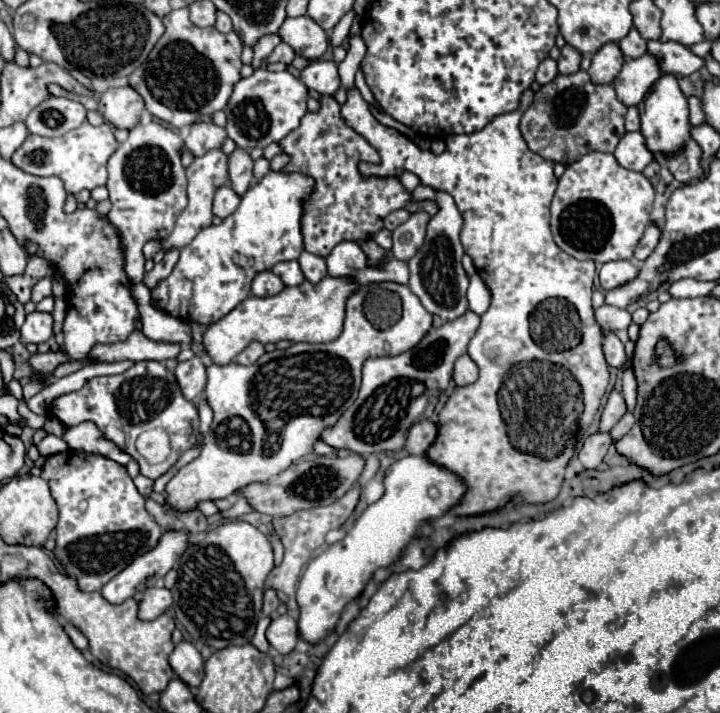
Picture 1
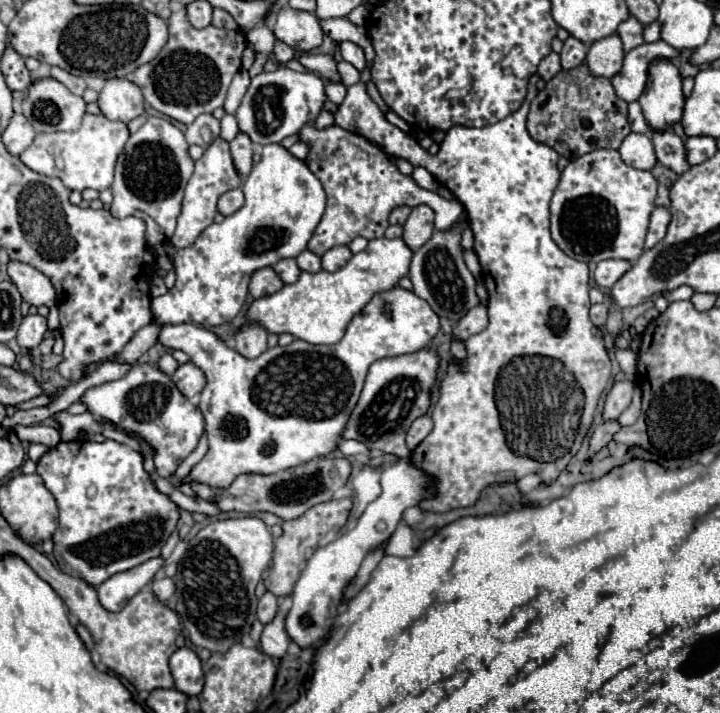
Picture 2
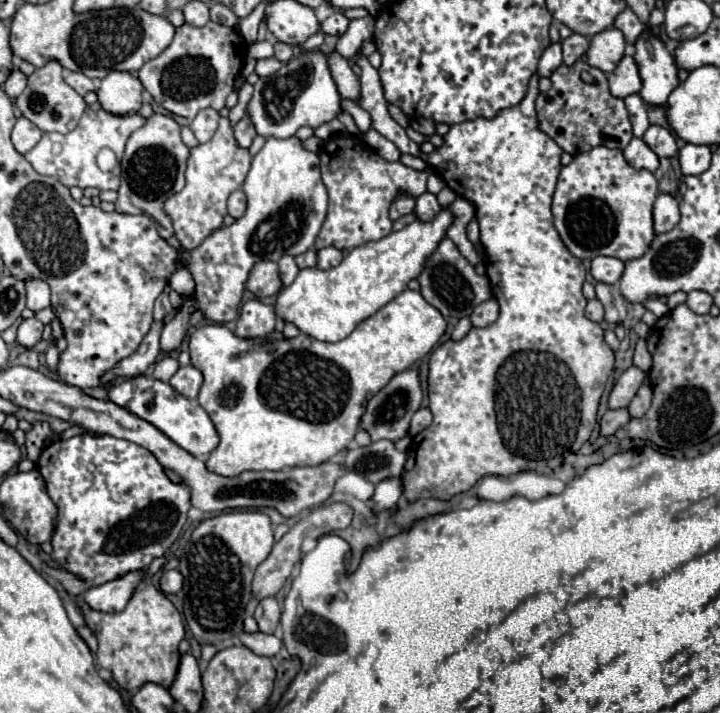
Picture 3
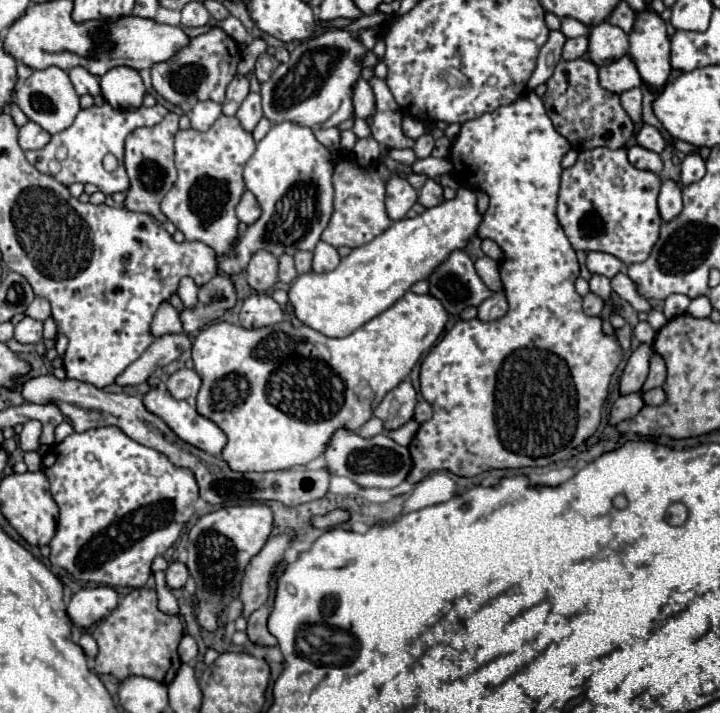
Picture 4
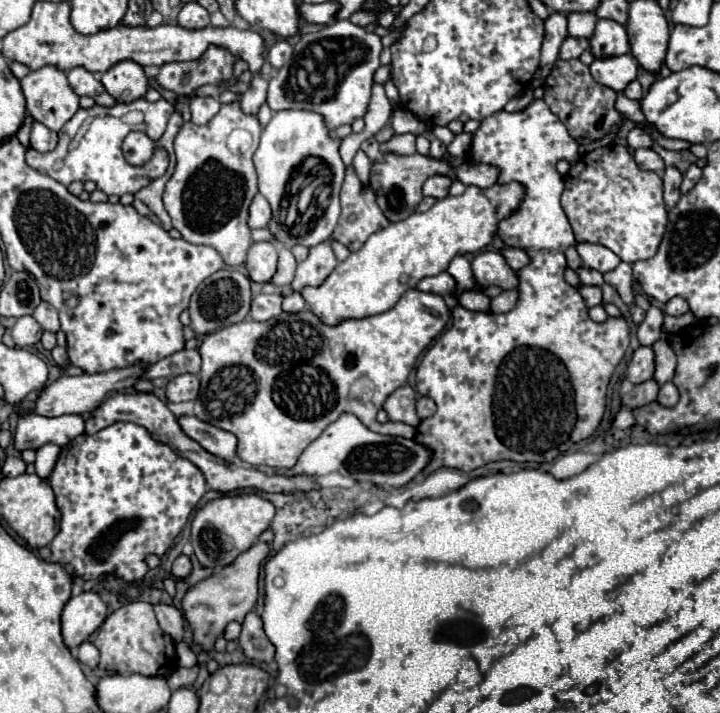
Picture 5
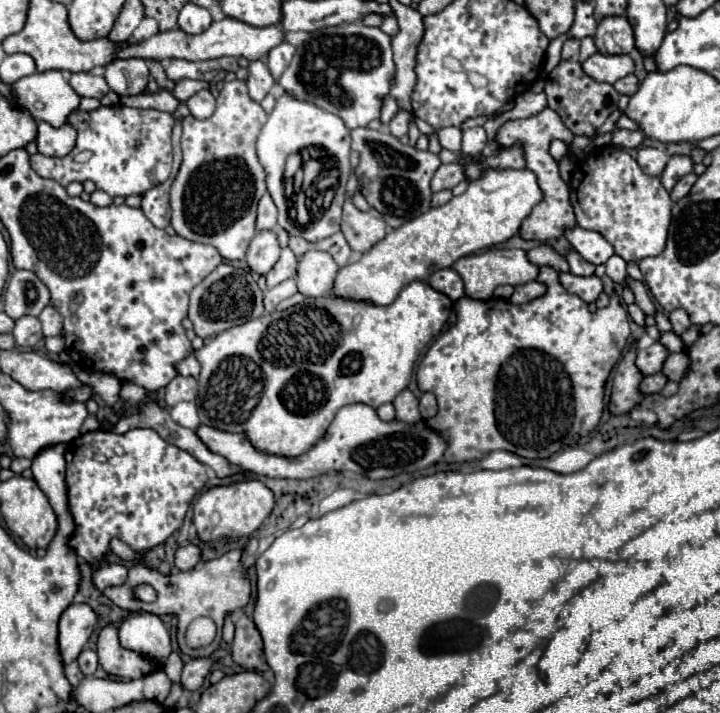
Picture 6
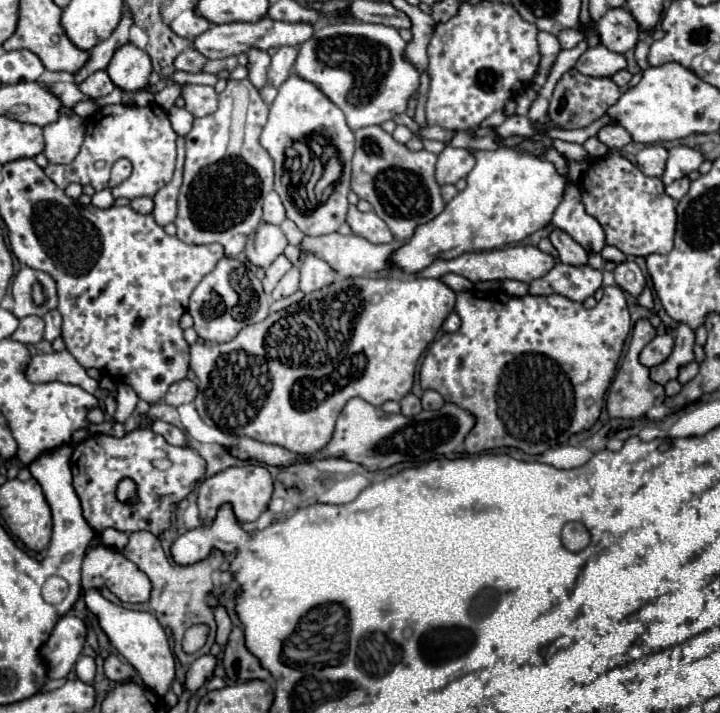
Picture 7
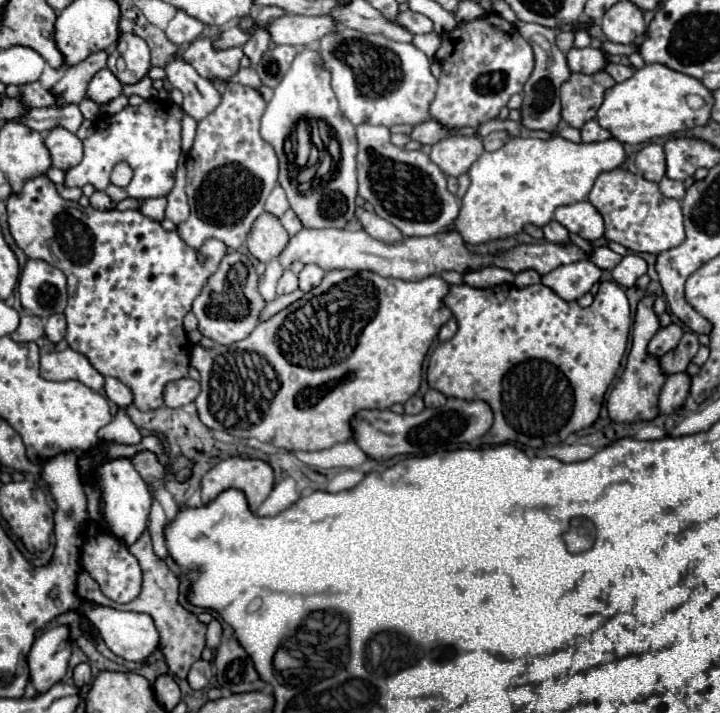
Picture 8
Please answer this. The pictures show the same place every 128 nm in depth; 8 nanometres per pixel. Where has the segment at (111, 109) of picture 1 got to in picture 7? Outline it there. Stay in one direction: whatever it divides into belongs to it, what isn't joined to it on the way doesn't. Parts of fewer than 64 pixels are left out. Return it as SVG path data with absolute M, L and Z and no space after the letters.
M128 42L114 52L106 72L118 88L128 92L140 90L148 84L148 76L152 72L150 56Z

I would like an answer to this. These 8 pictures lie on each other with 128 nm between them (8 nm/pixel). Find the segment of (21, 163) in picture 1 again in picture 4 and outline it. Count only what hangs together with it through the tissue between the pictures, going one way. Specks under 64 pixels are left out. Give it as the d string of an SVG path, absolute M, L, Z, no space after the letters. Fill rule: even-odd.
M108 102L102 106L92 106L86 110L80 110L76 120L72 122L70 128L64 132L58 132L52 136L52 140L40 148L40 150L28 150L26 158L32 166L36 166L40 172L53 176L64 186L70 186L74 182L92 182L96 184L104 194L116 194L116 192L126 192L128 190L128 176L124 168L124 138L132 132L132 128L140 126L154 126L158 124L168 110L162 104L156 104L152 108L140 106L136 110L124 110L124 108L112 108ZM58 148L66 148L66 156L58 158ZM112 152L118 157L118 168L114 172L106 172L102 168L102 156Z

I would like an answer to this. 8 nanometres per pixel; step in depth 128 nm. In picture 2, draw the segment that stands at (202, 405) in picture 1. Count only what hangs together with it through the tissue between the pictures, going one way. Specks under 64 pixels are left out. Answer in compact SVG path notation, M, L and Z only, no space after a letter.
M202 436L202 440L200 440L200 444L198 444L198 448L178 466L178 470L174 472L174 480L178 480L178 478L186 478L188 474L190 474L190 470L204 458L204 454L206 454L206 450L208 450L208 440L206 440L206 436Z

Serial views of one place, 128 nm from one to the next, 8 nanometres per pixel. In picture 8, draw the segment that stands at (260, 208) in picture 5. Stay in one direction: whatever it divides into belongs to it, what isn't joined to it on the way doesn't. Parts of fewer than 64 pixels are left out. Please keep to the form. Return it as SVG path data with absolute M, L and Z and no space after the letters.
M276 186L276 188L270 192L268 200L266 200L266 212L270 212L270 214L274 214L274 216L280 218L288 208L290 208L290 204L288 204L288 198L286 198L284 188Z

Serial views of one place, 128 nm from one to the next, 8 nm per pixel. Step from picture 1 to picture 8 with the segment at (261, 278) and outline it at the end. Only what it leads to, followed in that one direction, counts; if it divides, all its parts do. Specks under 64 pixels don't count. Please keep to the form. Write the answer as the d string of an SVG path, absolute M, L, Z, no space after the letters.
M262 212L256 218L256 224L252 224L246 246L254 258L258 258L260 262L270 262L280 256L280 252L288 244L288 238L290 236L288 232L284 232L284 226L278 218L270 212Z

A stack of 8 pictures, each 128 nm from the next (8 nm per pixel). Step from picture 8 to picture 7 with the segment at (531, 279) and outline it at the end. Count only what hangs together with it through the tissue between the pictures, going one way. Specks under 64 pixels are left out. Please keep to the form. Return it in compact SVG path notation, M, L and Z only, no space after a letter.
M504 280L502 286L504 286L504 290L506 290L510 296L524 296L524 294L528 294L528 284L526 284L526 282Z

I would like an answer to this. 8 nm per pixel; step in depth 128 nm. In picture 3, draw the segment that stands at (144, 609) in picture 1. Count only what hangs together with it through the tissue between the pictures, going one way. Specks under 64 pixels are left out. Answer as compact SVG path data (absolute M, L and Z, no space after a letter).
M166 570L160 578L160 588L166 594L176 594L182 588L182 582L184 582L184 578L180 576L178 570Z

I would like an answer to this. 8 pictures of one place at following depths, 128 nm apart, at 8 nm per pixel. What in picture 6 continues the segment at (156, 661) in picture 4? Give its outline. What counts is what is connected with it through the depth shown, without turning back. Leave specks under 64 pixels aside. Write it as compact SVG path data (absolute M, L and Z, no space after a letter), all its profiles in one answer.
M106 626L100 632L96 652L98 652L98 660L100 660L100 666L104 668L104 672L114 678L136 680L136 678L142 678L142 676L150 674L152 670L156 670L156 666L150 660L142 658L140 654L136 654L132 650L124 650L120 646L116 626Z

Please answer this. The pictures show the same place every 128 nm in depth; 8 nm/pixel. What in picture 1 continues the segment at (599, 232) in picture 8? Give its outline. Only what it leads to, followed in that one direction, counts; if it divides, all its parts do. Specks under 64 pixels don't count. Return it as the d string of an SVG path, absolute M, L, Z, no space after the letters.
M628 260L608 262L600 268L600 286L604 290L612 290L616 286L622 286L622 284L634 280L636 274L638 274L638 268Z

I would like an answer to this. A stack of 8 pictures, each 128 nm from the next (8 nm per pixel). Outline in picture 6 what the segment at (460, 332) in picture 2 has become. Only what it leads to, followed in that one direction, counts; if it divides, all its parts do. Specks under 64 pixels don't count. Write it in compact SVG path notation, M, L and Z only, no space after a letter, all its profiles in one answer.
M532 280L532 282L528 282L528 284L516 286L510 302L514 302L514 304L524 304L524 302L530 302L530 300L534 300L534 298L544 296L544 292L546 292L546 286L544 286L542 282Z

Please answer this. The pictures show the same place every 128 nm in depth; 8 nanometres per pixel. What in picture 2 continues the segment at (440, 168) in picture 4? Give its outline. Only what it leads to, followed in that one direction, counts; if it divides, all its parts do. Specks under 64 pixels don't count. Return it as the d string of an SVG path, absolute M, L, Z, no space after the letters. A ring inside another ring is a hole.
M310 122L300 130L300 140L312 146L306 162L328 196L326 212L308 242L308 250L318 256L334 246L348 246L356 236L364 236L366 240L382 238L388 228L388 216L398 206L414 208L418 204L428 204L436 212L436 230L448 230L458 222L466 222L464 206L456 198L446 200L436 192L420 188L412 176L404 176L378 146L360 134L348 132L336 124L326 130L316 130L314 122ZM464 250L464 260L466 260L468 270L470 270L476 278L480 278L480 262L478 262L476 252L474 252L474 250Z

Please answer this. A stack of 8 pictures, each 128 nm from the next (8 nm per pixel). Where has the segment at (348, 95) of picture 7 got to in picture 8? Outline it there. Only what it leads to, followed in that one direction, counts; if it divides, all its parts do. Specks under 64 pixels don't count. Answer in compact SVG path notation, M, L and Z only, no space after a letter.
M342 28L318 42L326 70L332 74L332 88L340 110L354 124L422 124L432 120L428 108L436 96L436 78L430 72L430 58L414 44L388 40L380 34L362 34Z

